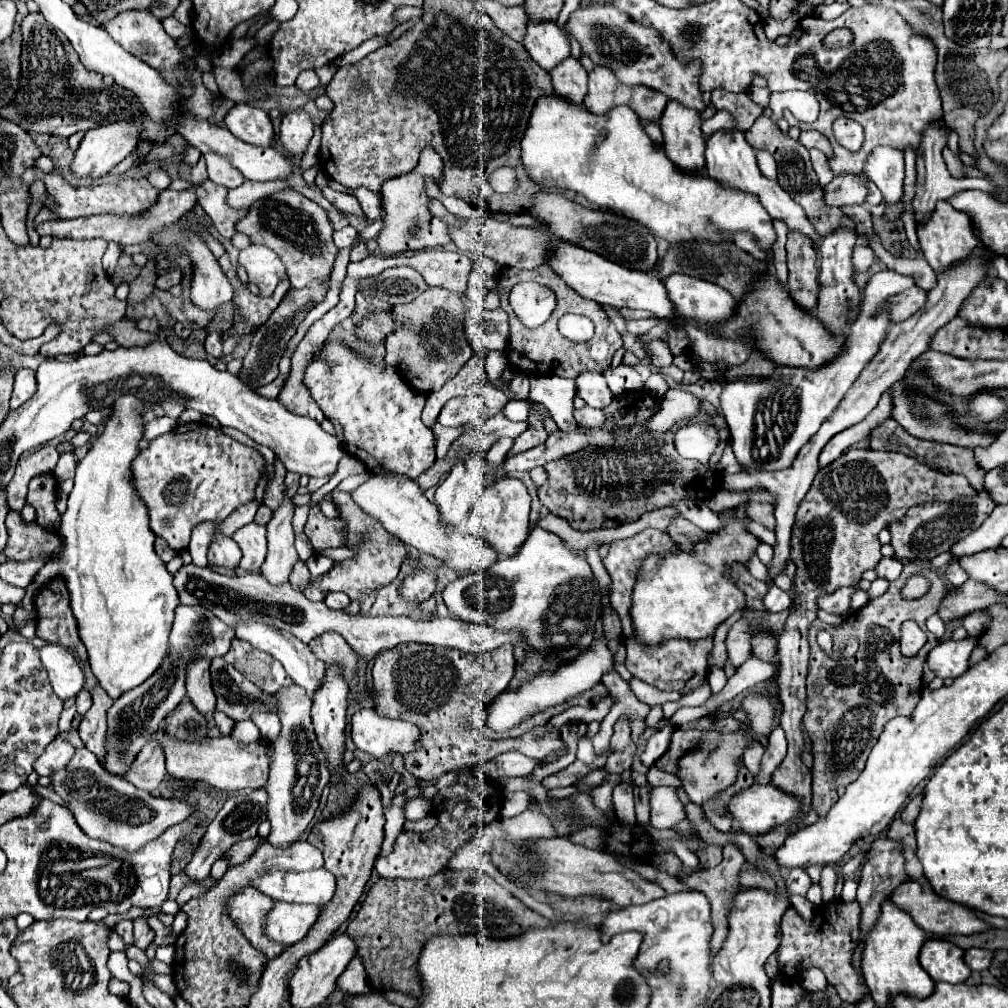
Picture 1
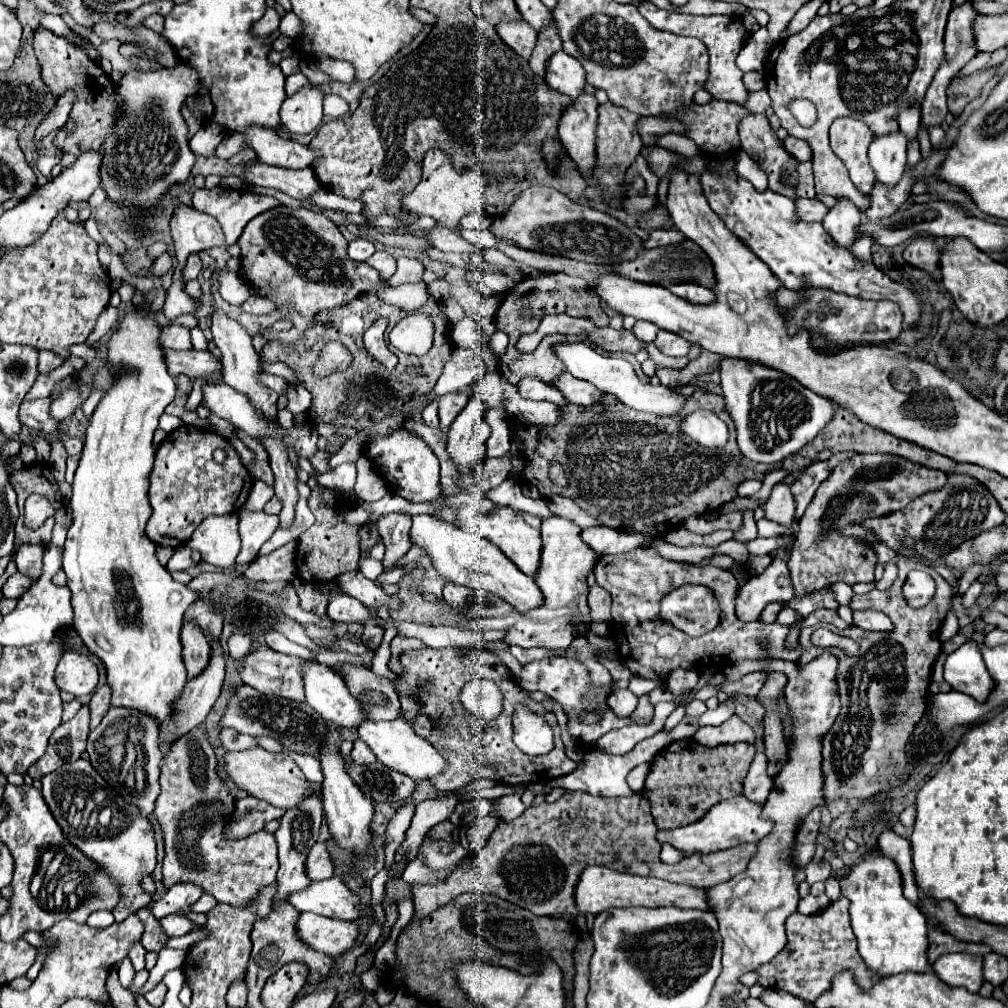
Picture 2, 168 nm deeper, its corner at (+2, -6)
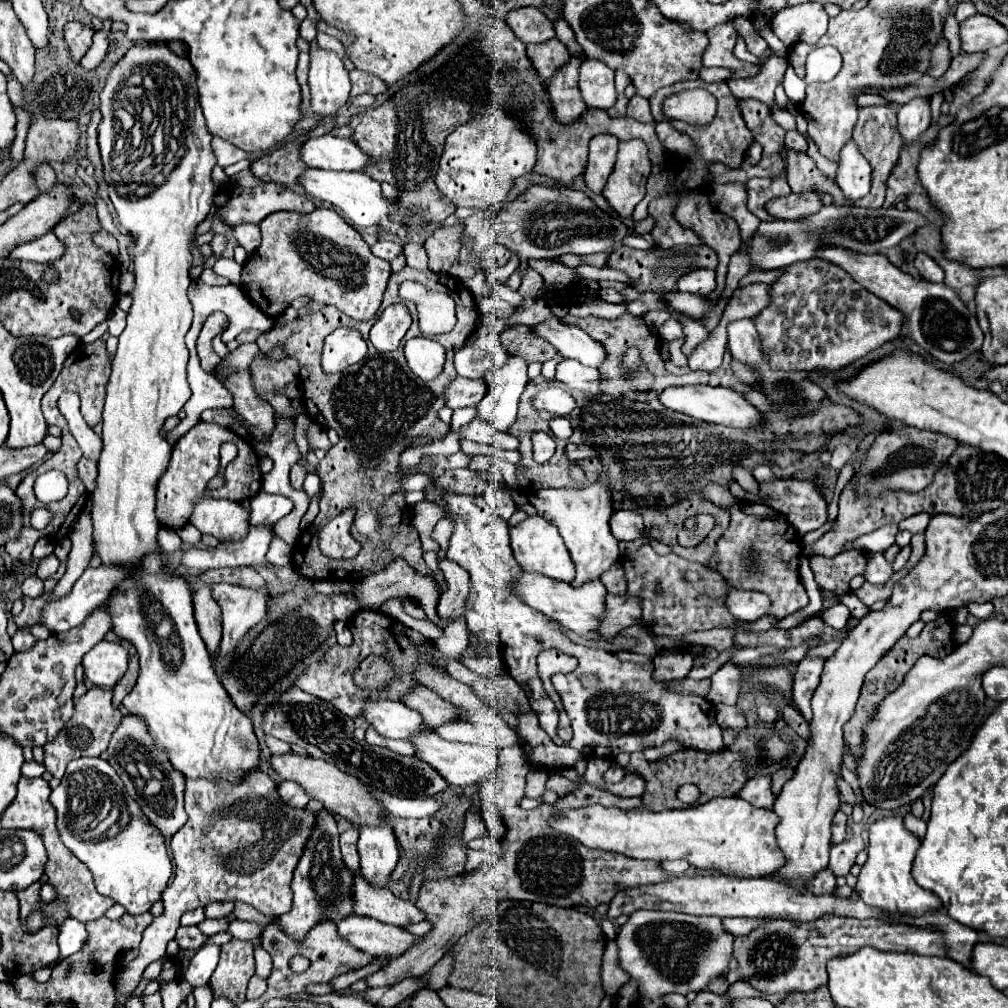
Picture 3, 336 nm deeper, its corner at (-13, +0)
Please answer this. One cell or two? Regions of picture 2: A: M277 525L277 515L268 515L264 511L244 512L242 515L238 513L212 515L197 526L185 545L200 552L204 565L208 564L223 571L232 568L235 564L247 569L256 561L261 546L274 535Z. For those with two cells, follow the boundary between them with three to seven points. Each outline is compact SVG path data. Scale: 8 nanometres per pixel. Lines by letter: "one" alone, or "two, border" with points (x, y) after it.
A: two, border (239, 515), (237, 531), (240, 549), (235, 563)

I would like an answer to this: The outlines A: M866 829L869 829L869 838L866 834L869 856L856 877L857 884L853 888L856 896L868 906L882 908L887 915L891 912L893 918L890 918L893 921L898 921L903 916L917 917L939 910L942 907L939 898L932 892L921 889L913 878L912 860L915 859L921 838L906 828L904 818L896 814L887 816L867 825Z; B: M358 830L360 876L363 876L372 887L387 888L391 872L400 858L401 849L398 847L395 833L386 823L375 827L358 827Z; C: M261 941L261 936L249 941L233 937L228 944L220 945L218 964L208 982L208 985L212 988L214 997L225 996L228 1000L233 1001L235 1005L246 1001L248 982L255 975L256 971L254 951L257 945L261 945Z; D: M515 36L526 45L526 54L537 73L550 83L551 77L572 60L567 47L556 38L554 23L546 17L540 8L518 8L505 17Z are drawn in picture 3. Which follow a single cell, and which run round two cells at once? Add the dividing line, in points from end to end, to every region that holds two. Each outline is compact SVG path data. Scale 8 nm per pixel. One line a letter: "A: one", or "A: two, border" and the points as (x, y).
A: one
B: one
C: one
D: two, border (555, 37), (545, 42), (525, 44)

